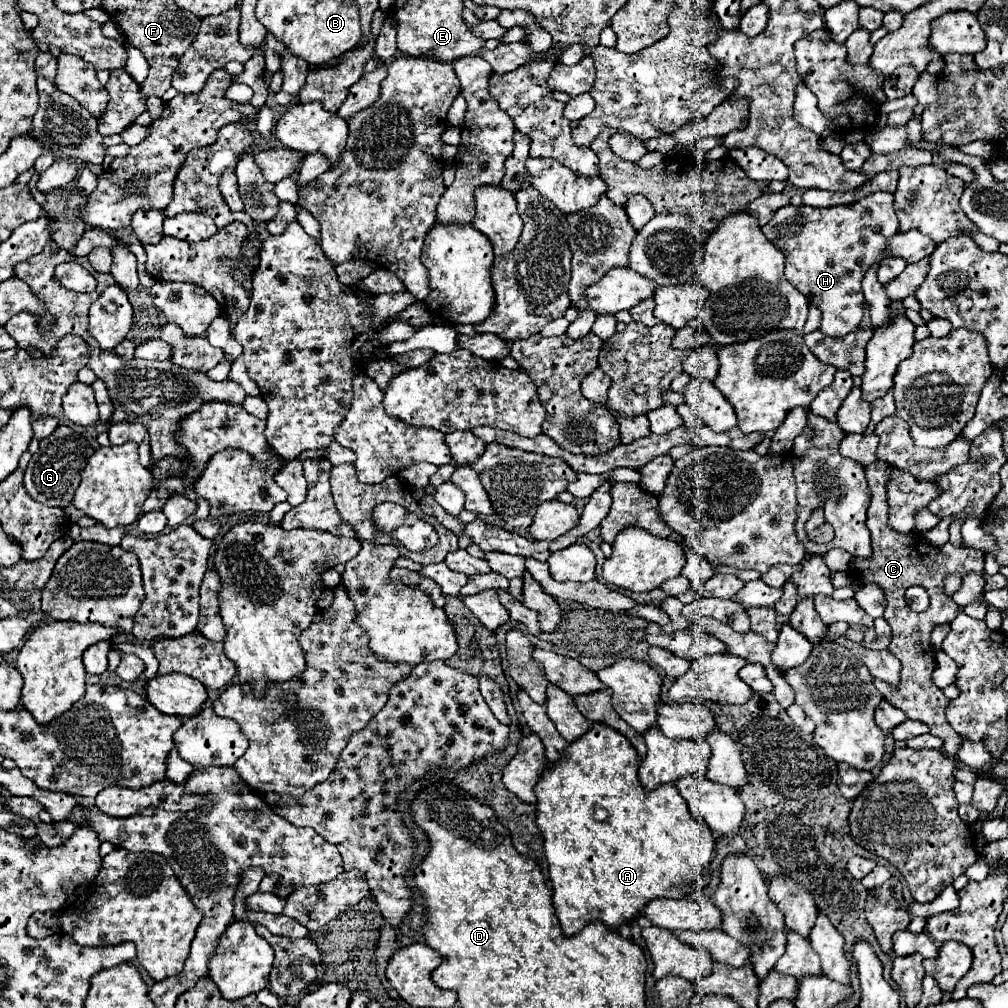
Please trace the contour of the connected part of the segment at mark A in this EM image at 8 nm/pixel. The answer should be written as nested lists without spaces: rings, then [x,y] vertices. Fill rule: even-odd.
[[[592,724],[584,736],[568,744],[562,758],[546,768],[534,786],[536,826],[544,838],[554,910],[568,936],[592,920],[602,920],[616,930],[652,898],[680,898],[682,886],[708,872],[714,852],[712,830],[690,814],[674,784],[662,784],[648,792],[638,780],[638,762],[638,752],[626,736],[606,724]]]

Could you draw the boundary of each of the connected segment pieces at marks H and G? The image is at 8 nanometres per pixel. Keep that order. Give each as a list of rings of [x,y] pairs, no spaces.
[[[876,192],[854,204],[830,208],[796,208],[788,204],[762,226],[764,236],[786,256],[786,278],[790,284],[822,312],[820,330],[828,336],[840,338],[860,328],[864,318],[864,296],[860,288],[864,272],[886,256],[888,240],[898,232],[892,202],[892,194]]]
[[[58,426],[52,436],[40,440],[40,448],[36,454],[32,454],[32,460],[28,462],[28,468],[24,472],[24,486],[28,494],[46,506],[60,506],[64,508],[66,504],[72,502],[74,490],[78,488],[80,474],[92,456],[92,446],[84,436],[78,432],[70,430],[70,426]]]

